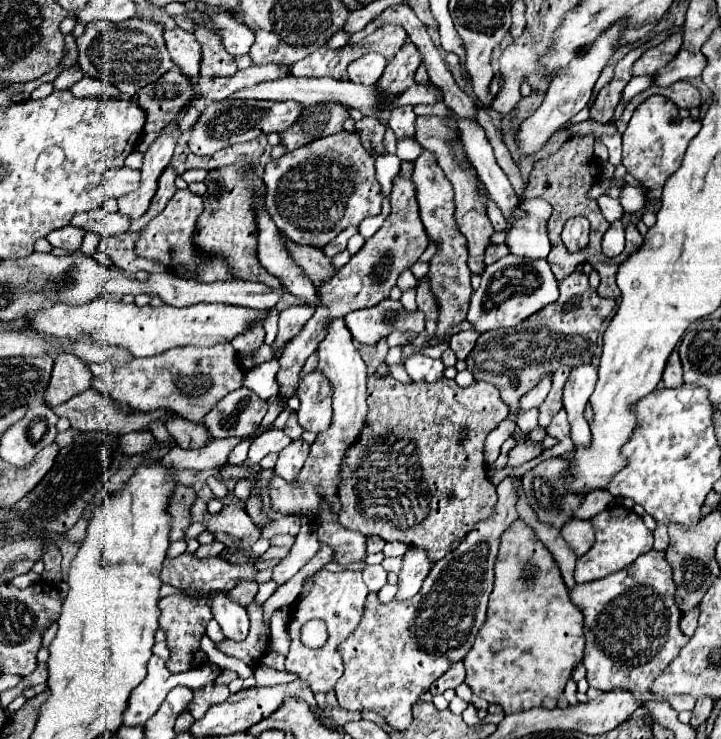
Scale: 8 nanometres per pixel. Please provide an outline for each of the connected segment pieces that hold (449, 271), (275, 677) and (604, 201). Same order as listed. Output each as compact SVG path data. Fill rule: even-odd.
M423 148L421 156L415 160L415 172L413 172L413 182L417 188L417 202L419 202L419 212L423 226L433 242L437 242L437 252L431 258L431 268L429 268L429 280L431 280L431 290L435 292L439 300L439 324L437 324L437 338L441 338L439 344L427 346L421 352L431 356L431 358L441 358L441 354L447 350L447 342L451 338L451 328L467 320L467 308L471 302L471 270L467 266L467 240L461 236L461 232L455 228L455 204L453 204L453 188L451 182L445 178L443 170L439 168L435 156Z
M257 666L255 668L255 680L257 680L257 686L275 686L275 684L283 684L283 682L291 682L295 680L297 676L289 674L289 672L281 672L281 670L275 670L271 666Z
M601 194L601 196L597 198L597 202L599 202L599 208L601 208L603 216L605 216L609 222L615 222L615 220L619 220L619 218L623 216L623 208L621 208L619 200L611 198L609 194Z

